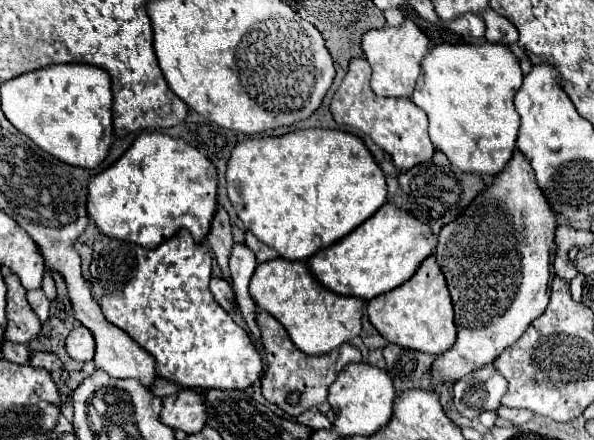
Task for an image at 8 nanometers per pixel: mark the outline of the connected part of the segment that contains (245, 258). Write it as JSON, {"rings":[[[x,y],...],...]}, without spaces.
{"rings":[[[234,244],[232,246],[232,252],[230,252],[230,260],[228,260],[228,266],[230,266],[230,276],[232,276],[232,288],[236,292],[236,300],[238,300],[238,306],[242,310],[242,316],[246,320],[249,330],[256,340],[256,348],[261,352],[263,366],[262,376],[268,369],[268,361],[266,360],[263,346],[260,341],[261,332],[252,316],[252,312],[256,310],[256,304],[252,300],[252,296],[248,294],[248,282],[256,270],[256,256],[254,252],[246,246],[246,244]]]}

